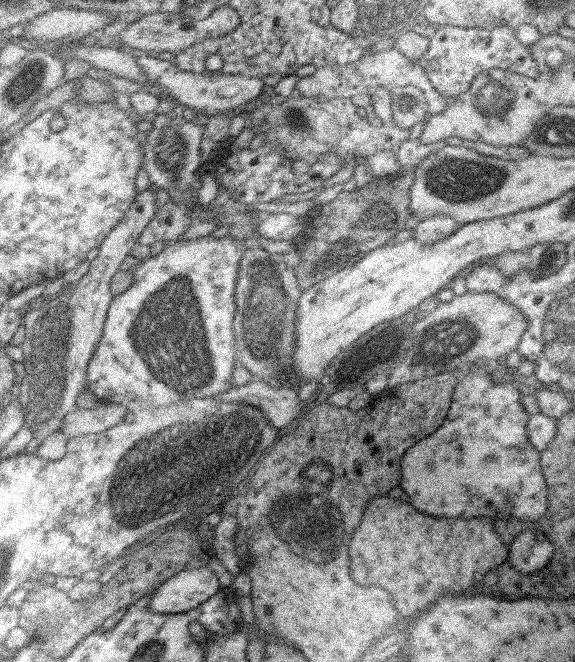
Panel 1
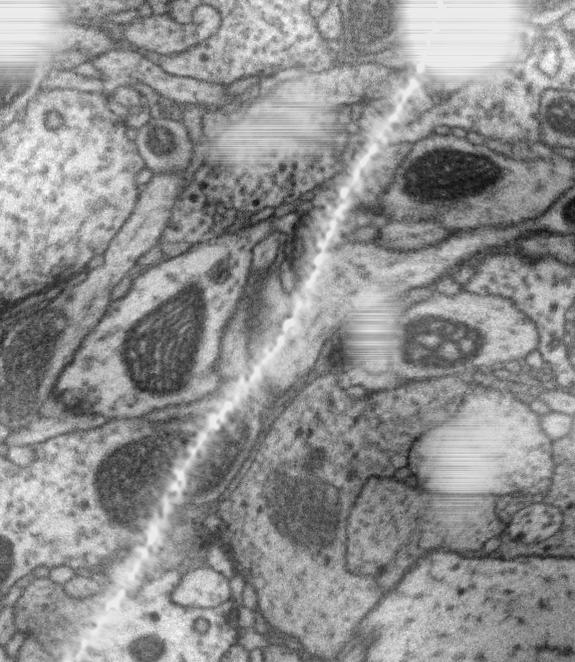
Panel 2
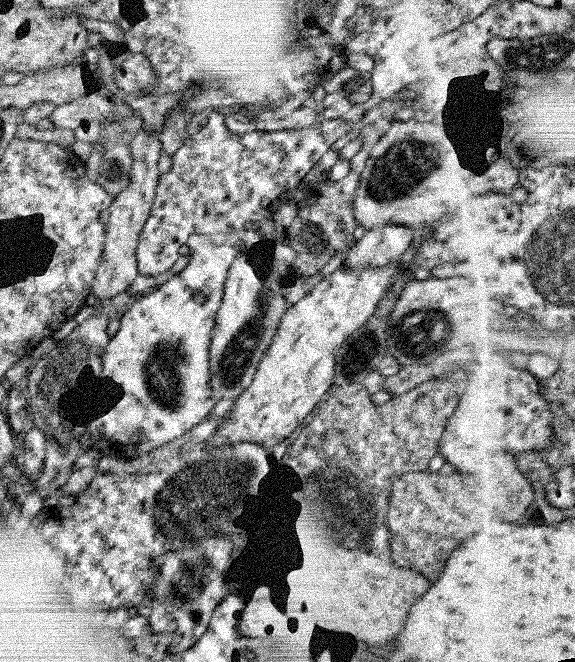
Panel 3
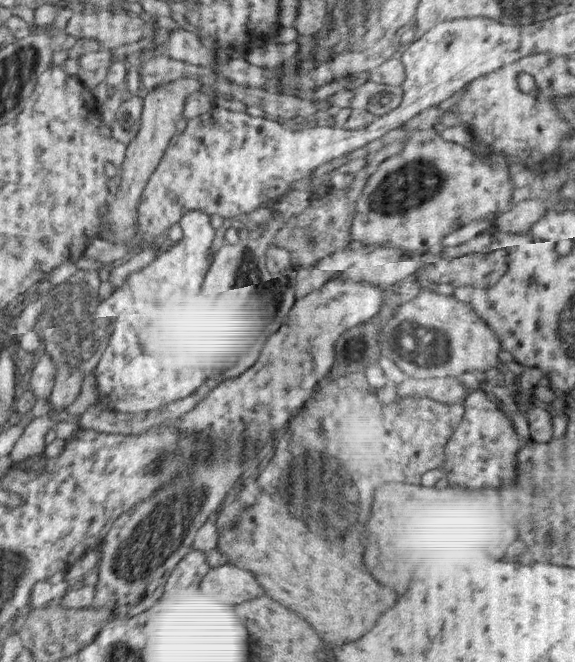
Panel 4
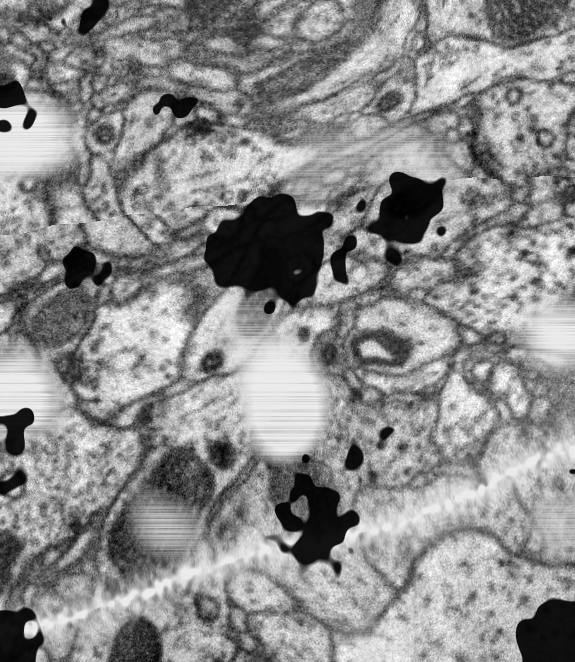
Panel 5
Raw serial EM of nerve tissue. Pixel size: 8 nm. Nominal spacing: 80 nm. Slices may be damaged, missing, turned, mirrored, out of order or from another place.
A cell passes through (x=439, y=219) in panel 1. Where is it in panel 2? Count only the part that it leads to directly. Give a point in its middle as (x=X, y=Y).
(x=405, y=236)

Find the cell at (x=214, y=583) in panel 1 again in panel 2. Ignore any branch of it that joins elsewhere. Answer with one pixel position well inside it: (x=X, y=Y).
(x=206, y=589)

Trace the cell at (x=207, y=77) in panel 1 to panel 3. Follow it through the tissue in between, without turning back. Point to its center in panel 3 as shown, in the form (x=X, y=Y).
(x=94, y=107)

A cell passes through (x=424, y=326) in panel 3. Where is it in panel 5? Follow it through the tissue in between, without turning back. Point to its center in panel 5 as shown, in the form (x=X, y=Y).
(x=393, y=336)

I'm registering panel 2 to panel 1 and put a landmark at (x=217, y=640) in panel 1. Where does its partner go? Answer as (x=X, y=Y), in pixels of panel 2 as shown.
(x=225, y=643)

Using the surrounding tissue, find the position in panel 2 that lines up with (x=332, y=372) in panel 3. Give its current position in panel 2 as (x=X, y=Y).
(x=319, y=355)

